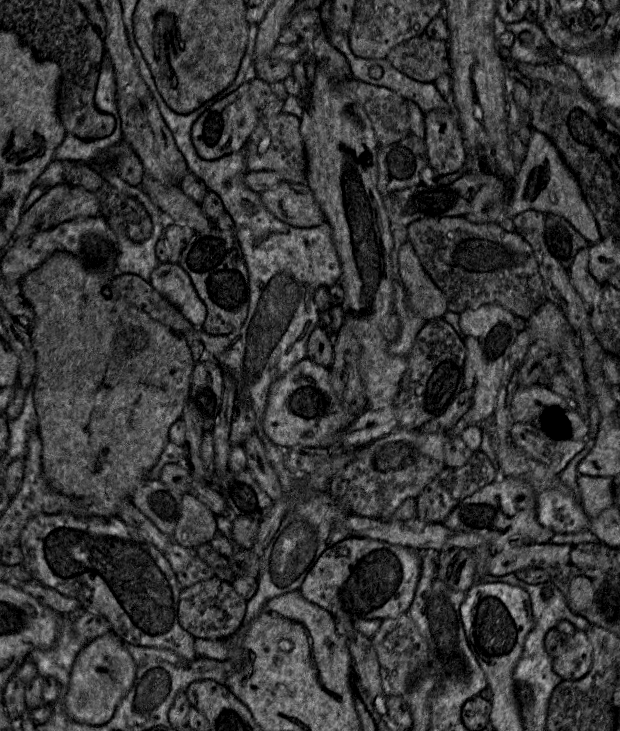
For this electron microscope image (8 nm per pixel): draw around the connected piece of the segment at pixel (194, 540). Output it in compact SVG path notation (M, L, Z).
M183 494L180 517L171 536L173 542L195 549L210 543L216 533L216 516L195 496Z

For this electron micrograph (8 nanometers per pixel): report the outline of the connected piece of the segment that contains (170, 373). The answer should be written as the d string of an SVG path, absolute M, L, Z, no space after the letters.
M57 251L20 281L21 295L34 313L34 325L30 335L36 356L34 403L42 442L42 468L50 486L63 497L64 512L77 517L117 517L123 501L130 500L135 489L147 479L148 473L169 442L171 425L182 417L189 399L191 376L196 364L184 334L158 322L126 301L111 289L112 278L89 270L71 253Z

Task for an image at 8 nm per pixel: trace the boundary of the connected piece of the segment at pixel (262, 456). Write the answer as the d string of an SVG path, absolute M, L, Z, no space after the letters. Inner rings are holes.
M256 432L249 435L243 443L246 454L246 469L251 473L260 488L275 502L283 491L277 474L272 468L265 452L263 442Z

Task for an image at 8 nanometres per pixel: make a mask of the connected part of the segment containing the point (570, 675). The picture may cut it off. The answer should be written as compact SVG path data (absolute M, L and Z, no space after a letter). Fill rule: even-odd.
M576 629L562 653L553 658L553 670L563 680L578 680L589 672L592 661L592 646L586 632Z

